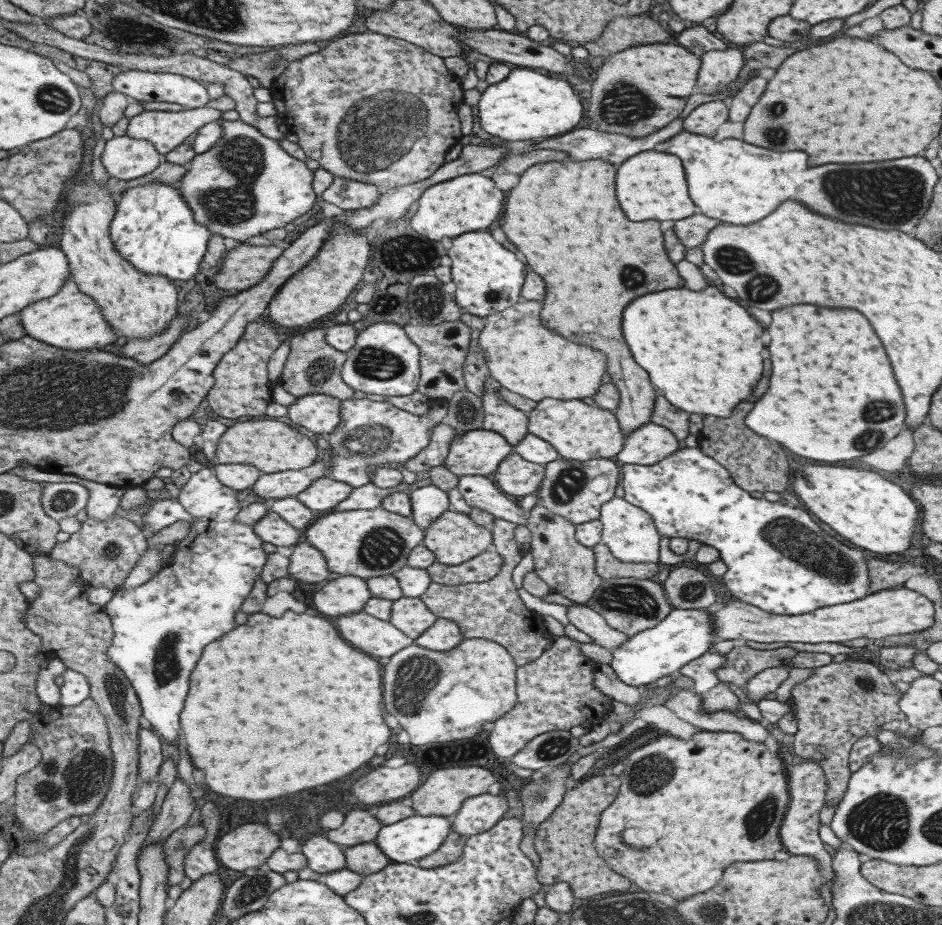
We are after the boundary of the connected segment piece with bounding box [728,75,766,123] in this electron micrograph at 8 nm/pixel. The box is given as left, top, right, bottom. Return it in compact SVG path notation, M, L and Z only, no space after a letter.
M753 75L732 94L733 99L729 104L728 120L731 122L743 122L753 105L759 100L759 96L765 90L766 81L760 76Z

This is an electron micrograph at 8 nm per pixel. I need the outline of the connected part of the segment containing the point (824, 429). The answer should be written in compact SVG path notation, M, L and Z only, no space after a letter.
M793 304L771 312L769 360L771 376L765 394L744 418L745 426L759 436L773 438L797 456L819 462L853 460L879 450L902 429L905 408L901 390L893 378L887 354L873 334L869 322L849 308L821 308L813 304Z

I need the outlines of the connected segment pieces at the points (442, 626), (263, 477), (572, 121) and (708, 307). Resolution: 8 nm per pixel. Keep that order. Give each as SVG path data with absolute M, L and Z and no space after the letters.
M436 618L435 623L415 638L413 643L427 651L446 652L457 646L461 640L461 634L454 623Z
M313 461L311 465L288 471L273 472L271 474L260 473L251 491L259 498L282 499L295 497L305 490L313 480L328 476L328 467L321 461Z
M512 68L503 80L488 84L477 102L479 126L493 138L503 141L534 140L573 130L581 120L581 102L567 81L534 72Z
M715 286L699 292L687 288L667 288L631 300L625 306L625 322L621 324L623 340L635 362L647 370L652 386L663 392L663 397L678 410L701 415L727 417L733 406L739 404L751 386L761 376L761 326L731 298L723 296Z

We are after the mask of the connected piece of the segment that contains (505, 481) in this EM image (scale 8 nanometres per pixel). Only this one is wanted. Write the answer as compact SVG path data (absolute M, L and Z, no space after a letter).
M511 452L498 464L493 478L503 493L523 497L534 494L544 474L543 465L527 462L519 454Z

